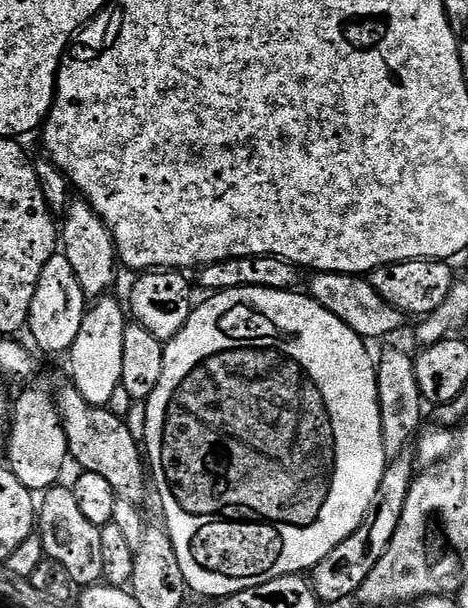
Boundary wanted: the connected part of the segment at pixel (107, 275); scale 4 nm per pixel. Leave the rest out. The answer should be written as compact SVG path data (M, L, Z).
M76 197L69 205L68 212L64 215L64 223L62 219L62 226L58 231L58 239L66 261L70 261L70 269L74 269L74 277L78 277L78 285L82 285L85 300L95 301L107 296L111 292L108 290L116 283L116 242L113 241L104 220L83 198Z

